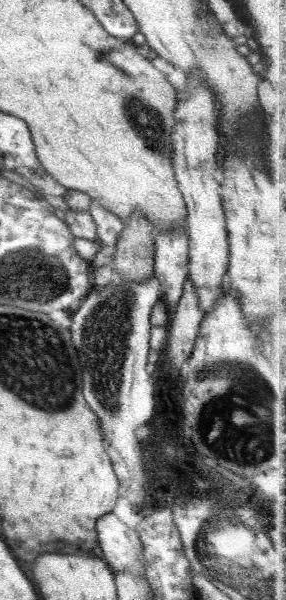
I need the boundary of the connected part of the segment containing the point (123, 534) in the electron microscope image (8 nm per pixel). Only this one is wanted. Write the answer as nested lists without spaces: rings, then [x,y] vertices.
[[[107,513],[97,519],[95,531],[96,543],[113,573],[131,572],[136,578],[143,578],[142,547],[134,530],[127,528],[114,514]]]

